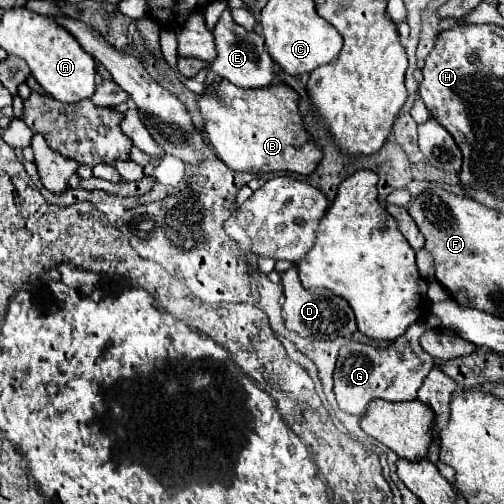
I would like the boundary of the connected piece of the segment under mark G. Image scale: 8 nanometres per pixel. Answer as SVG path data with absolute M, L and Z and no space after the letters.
M433 317L411 325L403 337L393 341L389 347L371 347L363 343L347 343L339 351L337 367L335 367L335 397L339 409L349 415L363 417L371 399L385 399L385 401L413 401L417 399L417 389L421 387L427 373L433 369L433 357L429 357L421 345L419 337L433 327Z

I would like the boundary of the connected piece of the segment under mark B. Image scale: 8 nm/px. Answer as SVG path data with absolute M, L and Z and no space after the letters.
M221 79L219 83L205 85L203 95L197 97L197 107L203 117L201 133L217 157L233 171L291 171L311 175L323 153L313 145L303 129L297 101L297 93L285 83L243 89Z

